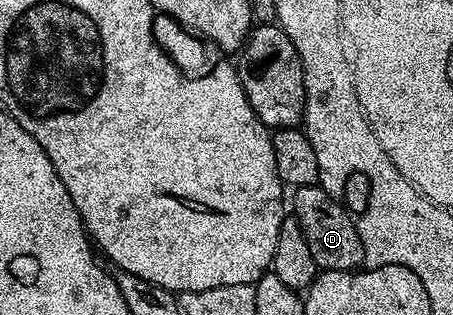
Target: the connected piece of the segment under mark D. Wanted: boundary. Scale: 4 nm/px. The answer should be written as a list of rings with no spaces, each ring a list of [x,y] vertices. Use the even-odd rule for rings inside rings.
[[[318,184],[296,188],[290,193],[289,208],[293,219],[301,226],[309,254],[313,254],[315,267],[329,272],[353,272],[363,264],[363,247],[356,217],[331,197]]]

